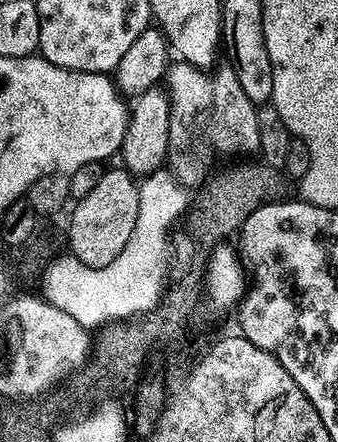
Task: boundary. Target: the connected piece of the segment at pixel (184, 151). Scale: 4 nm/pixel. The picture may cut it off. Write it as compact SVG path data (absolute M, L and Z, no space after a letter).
M172 62L167 67L170 134L166 168L188 190L199 189L220 162L216 160L223 156L252 158L260 150L256 125L257 105L252 104L246 94L242 94L231 67L224 66L212 81L204 76L207 75L192 64Z

